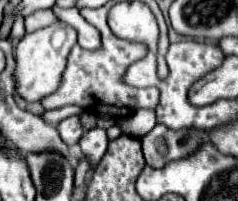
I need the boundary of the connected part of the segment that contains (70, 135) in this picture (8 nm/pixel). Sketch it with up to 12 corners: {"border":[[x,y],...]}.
{"border":[[78,116],[62,120],[58,134],[68,146],[84,134]]}

